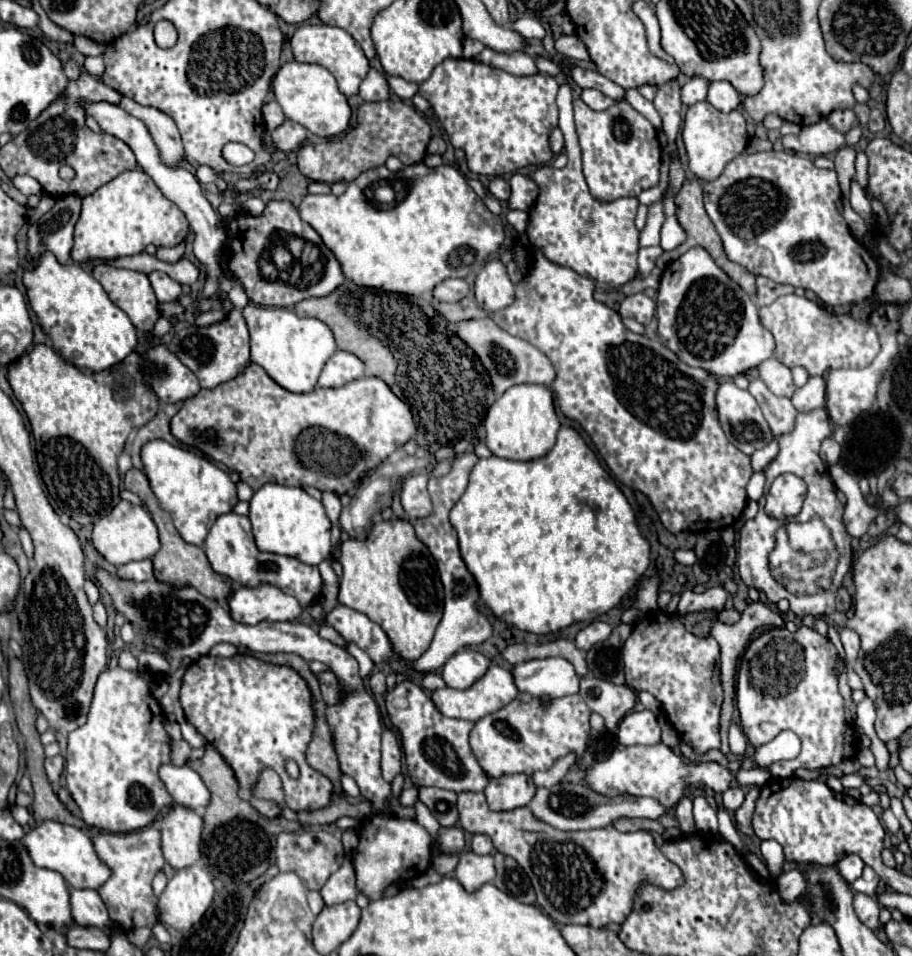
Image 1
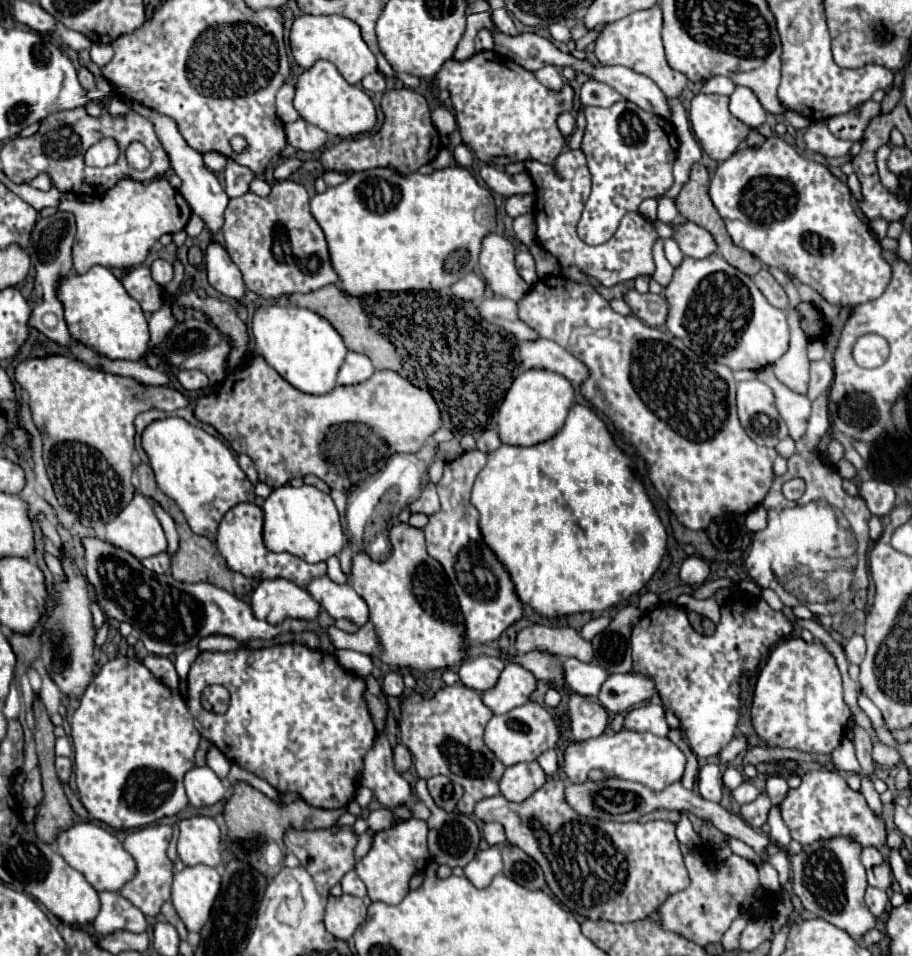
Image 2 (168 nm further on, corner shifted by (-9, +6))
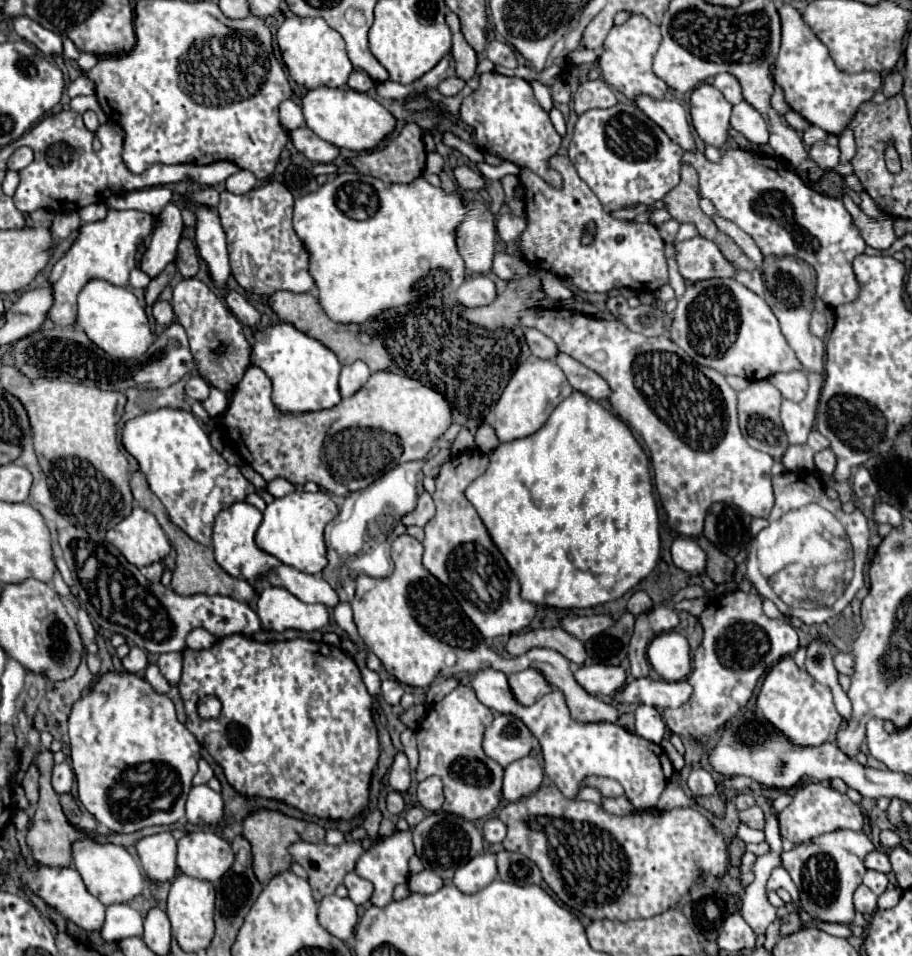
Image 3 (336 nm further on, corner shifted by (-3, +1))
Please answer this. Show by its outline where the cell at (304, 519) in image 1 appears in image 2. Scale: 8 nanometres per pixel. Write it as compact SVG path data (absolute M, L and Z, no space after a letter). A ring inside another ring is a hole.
M278 487L264 503L264 545L270 551L286 551L300 557L306 563L320 563L332 555L338 555L346 545L346 535L340 525L338 509L330 493L322 493L316 487Z

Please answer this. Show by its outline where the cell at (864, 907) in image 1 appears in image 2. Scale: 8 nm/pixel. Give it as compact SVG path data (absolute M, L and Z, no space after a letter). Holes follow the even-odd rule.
M868 887L866 889L866 905L872 915L876 915L876 917L882 915L888 905L888 893L882 889L876 889L876 887Z

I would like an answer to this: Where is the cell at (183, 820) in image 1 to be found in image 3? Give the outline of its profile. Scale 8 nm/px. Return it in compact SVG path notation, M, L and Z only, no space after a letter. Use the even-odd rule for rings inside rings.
M190 832L178 840L176 864L182 874L216 882L232 862L230 844L216 832Z

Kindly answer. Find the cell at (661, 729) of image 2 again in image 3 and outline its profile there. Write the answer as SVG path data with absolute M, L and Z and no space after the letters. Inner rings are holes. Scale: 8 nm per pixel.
M644 704L638 706L638 710L636 710L636 734L654 742L654 744L660 744L660 740L666 734L666 724L662 722L662 716L656 708L644 706Z

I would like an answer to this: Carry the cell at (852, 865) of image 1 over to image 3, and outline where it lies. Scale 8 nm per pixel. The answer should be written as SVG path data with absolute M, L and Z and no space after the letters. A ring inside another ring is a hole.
M872 850L866 856L864 866L866 868L872 868L872 870L878 870L878 872L884 872L884 874L890 872L890 860L888 860L888 856L882 850Z

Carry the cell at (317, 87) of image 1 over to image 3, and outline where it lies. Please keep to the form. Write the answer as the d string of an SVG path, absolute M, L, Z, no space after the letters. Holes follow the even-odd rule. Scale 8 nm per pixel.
M318 86L314 90L308 90L302 96L302 112L306 126L322 140L338 146L338 148L348 148L354 152L362 150L372 150L378 146L378 142L384 140L386 134L394 130L394 116L378 104L374 98L368 94L356 92L356 90L342 90L342 88L328 88L328 86Z

